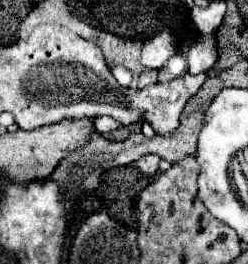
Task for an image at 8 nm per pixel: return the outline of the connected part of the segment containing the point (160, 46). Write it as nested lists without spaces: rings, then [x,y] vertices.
[[[164,30],[158,38],[149,38],[143,45],[140,64],[144,68],[162,68],[166,60],[174,54],[174,36]]]

